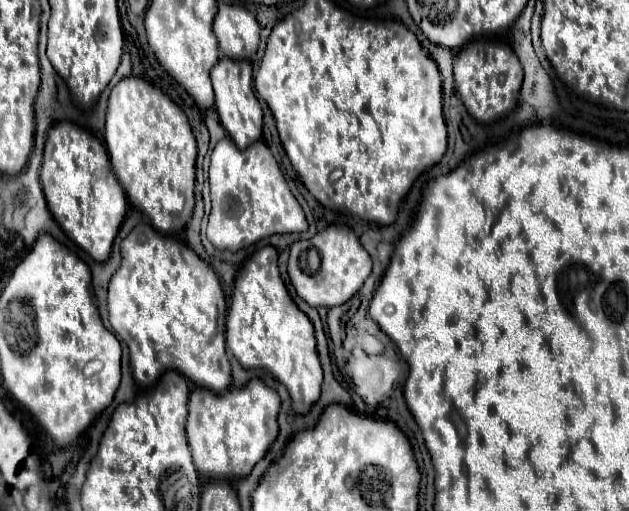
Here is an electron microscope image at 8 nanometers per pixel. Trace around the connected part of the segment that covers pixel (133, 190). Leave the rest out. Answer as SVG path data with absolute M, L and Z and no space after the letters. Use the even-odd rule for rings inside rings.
M127 77L113 87L109 97L105 147L111 157L113 171L119 183L123 185L129 201L151 219L153 227L163 235L175 235L175 231L185 229L191 211L195 207L195 159L197 159L197 141L193 137L187 115L161 89L153 87L141 77Z

